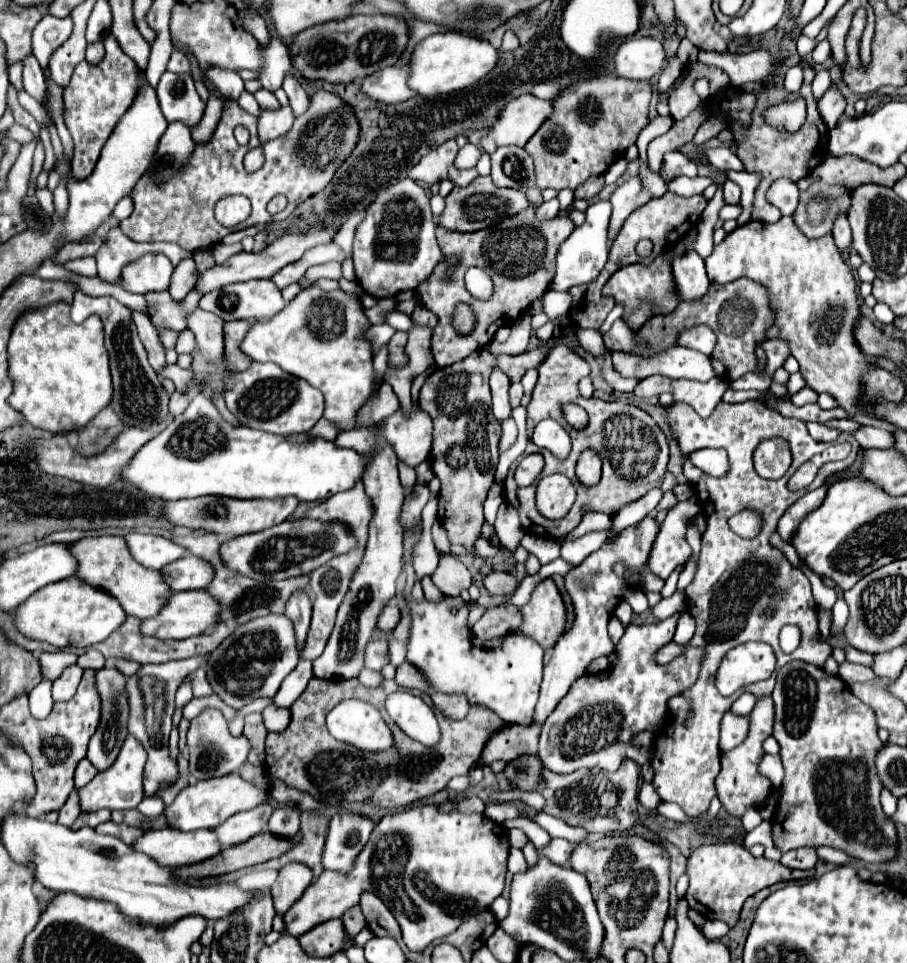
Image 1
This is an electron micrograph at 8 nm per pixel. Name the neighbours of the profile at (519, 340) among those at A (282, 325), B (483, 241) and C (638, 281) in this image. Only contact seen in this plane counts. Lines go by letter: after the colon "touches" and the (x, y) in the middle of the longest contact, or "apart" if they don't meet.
A: apart
B: touches (516, 320)
C: apart

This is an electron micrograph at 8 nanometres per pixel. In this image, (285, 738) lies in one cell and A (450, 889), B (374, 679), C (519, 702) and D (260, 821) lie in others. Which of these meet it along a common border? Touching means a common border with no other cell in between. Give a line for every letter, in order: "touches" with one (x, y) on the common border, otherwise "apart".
A: touches (403, 808)
B: touches (367, 685)
C: touches (490, 709)
D: apart

